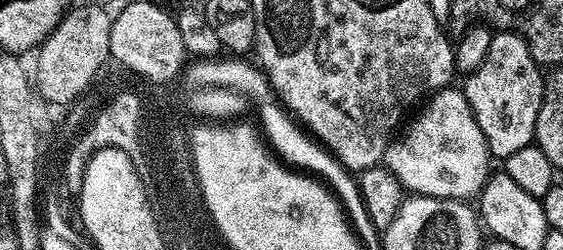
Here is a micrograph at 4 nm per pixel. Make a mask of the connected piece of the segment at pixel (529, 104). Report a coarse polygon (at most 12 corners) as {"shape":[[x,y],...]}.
{"shape":[[494,32],[465,98],[494,158],[534,144],[542,66]]}

